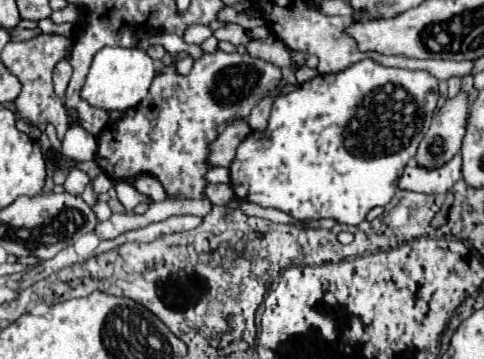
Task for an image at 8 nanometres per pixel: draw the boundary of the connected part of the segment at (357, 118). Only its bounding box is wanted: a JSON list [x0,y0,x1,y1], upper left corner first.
[230,59,438,225]

